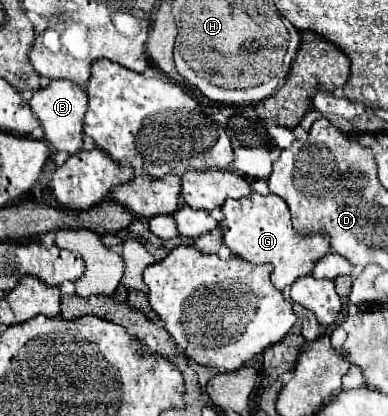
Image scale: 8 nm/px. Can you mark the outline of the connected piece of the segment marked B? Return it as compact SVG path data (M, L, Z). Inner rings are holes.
M51 81L47 87L37 89L29 101L31 111L39 119L45 139L57 149L65 151L67 155L75 155L81 151L83 145L83 115L87 109L87 95L85 91L71 83L71 81Z

